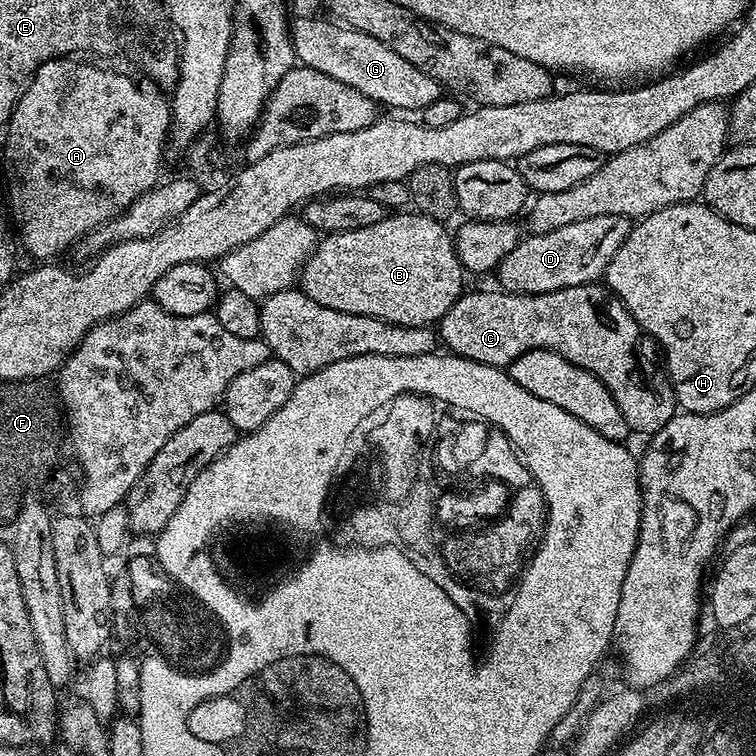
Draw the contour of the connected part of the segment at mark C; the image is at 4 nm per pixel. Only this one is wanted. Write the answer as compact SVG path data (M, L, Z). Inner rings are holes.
M603 283L570 286L566 290L554 290L546 294L495 291L465 291L456 299L454 306L446 310L438 322L438 340L443 347L444 344L448 347L445 349L451 355L507 369L522 354L534 348L549 348L551 352L562 354L562 358L574 362L574 366L594 373L604 383L614 402L618 402L618 410L622 410L622 418L626 418L633 433L651 434L662 430L662 426L666 426L666 422L677 415L676 395L656 341L644 334L624 303L612 295L612 291Z

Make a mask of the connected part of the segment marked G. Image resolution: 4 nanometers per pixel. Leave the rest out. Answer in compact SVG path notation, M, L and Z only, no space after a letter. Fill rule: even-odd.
M306 17L291 25L292 45L297 61L303 67L330 74L330 78L338 78L338 82L346 82L346 86L362 90L366 98L383 107L385 104L388 108L421 110L442 96L440 81L430 78L430 74L422 74L418 66L410 66L402 54L394 54L394 50L378 42L378 38L370 38L370 34L362 34L362 30L349 28L335 19L322 19Z

